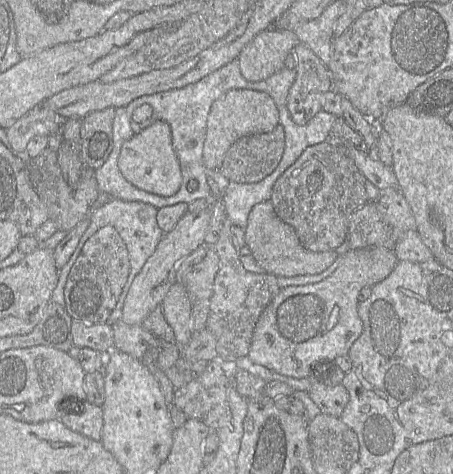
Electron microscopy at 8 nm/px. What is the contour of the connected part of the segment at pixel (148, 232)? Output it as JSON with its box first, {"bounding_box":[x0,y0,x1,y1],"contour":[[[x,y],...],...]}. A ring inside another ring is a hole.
{"bounding_box":[51,198,164,326],"contour":[[[114,198],[105,205],[92,211],[90,214],[90,224],[87,230],[82,235],[69,261],[59,270],[58,283],[51,296],[51,301],[61,306],[65,306],[64,288],[66,285],[66,281],[75,261],[77,260],[78,256],[82,251],[84,244],[100,228],[111,225],[116,229],[126,245],[130,260],[130,272],[122,290],[122,293],[116,304],[116,307],[112,311],[106,323],[112,326],[114,323],[121,320],[123,306],[134,278],[137,276],[137,274],[139,274],[148,258],[154,253],[157,245],[159,244],[160,240],[164,235],[156,221],[157,210],[157,208],[147,203],[137,201],[124,201],[118,198]],[[140,211],[148,213],[148,218],[146,220],[141,220],[139,218]]]}

